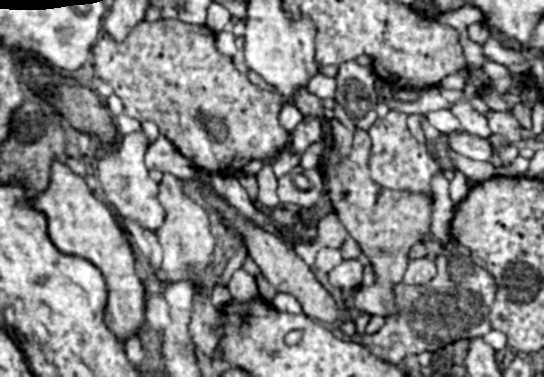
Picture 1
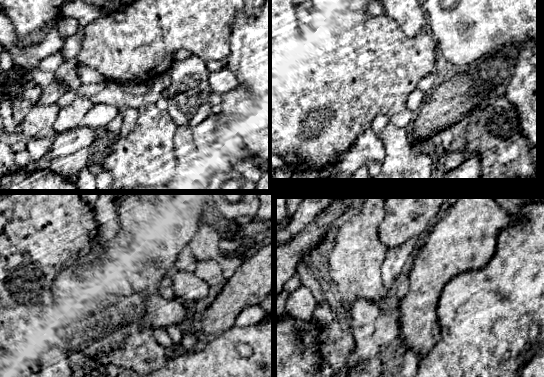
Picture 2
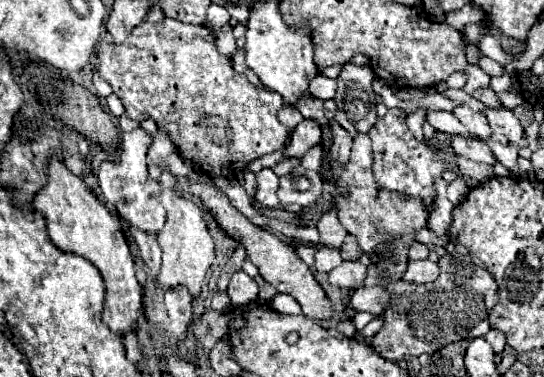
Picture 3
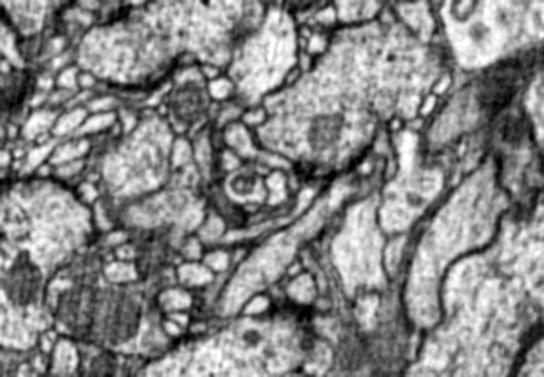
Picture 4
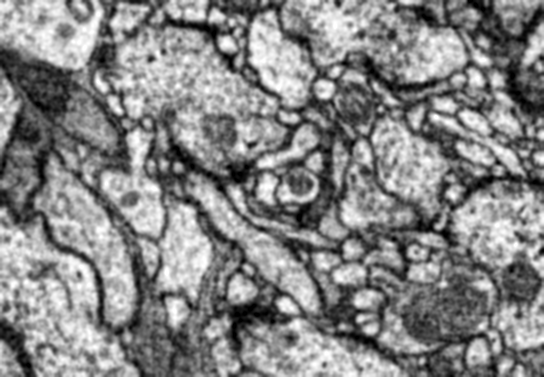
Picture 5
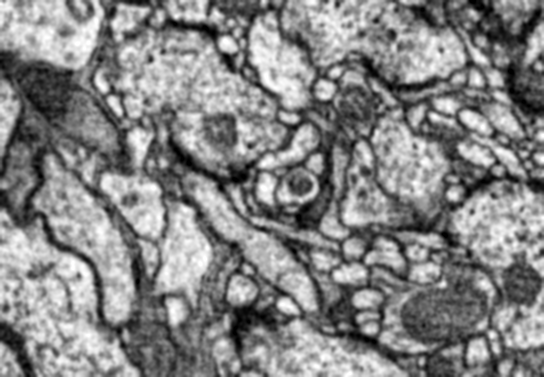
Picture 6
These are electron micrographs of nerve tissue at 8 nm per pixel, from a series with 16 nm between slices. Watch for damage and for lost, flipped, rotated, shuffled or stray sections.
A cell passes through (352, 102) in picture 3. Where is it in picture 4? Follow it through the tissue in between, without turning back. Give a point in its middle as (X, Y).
(188, 99)

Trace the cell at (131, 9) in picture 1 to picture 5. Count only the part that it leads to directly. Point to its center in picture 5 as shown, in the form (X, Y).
(128, 16)

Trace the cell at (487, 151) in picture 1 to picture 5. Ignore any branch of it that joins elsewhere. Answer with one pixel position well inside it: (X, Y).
(477, 154)

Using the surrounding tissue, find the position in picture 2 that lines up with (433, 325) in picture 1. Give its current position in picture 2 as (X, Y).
(103, 337)

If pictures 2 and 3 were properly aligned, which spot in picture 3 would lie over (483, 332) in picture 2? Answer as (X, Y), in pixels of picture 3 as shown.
(60, 316)

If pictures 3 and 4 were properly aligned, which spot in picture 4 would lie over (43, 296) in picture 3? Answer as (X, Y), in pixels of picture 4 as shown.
(500, 296)

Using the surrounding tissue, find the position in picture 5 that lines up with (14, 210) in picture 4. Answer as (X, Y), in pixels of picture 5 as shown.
(529, 210)

